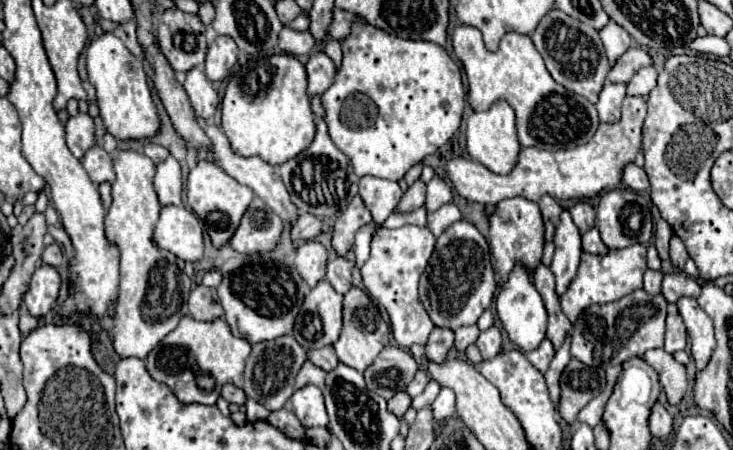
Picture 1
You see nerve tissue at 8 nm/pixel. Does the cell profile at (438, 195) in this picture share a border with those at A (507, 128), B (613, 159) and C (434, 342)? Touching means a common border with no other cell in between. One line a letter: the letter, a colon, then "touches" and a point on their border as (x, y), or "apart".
A: apart
B: touches (452, 187)
C: apart

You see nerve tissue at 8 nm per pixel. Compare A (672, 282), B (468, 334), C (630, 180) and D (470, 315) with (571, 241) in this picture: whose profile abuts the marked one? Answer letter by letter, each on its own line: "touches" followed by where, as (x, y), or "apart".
A: apart
B: apart
C: apart
D: apart

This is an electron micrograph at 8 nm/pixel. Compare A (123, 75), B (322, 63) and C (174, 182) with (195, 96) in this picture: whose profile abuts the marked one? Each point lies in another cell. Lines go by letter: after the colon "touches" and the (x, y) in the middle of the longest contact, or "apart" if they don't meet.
A: apart
B: apart
C: apart

